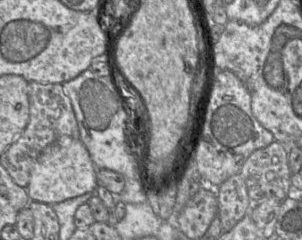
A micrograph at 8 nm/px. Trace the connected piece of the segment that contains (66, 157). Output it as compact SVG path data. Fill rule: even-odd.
M62 136L47 146L37 157L26 190L31 201L48 205L57 204L89 192L95 192L98 186L96 172L97 168L81 140Z

